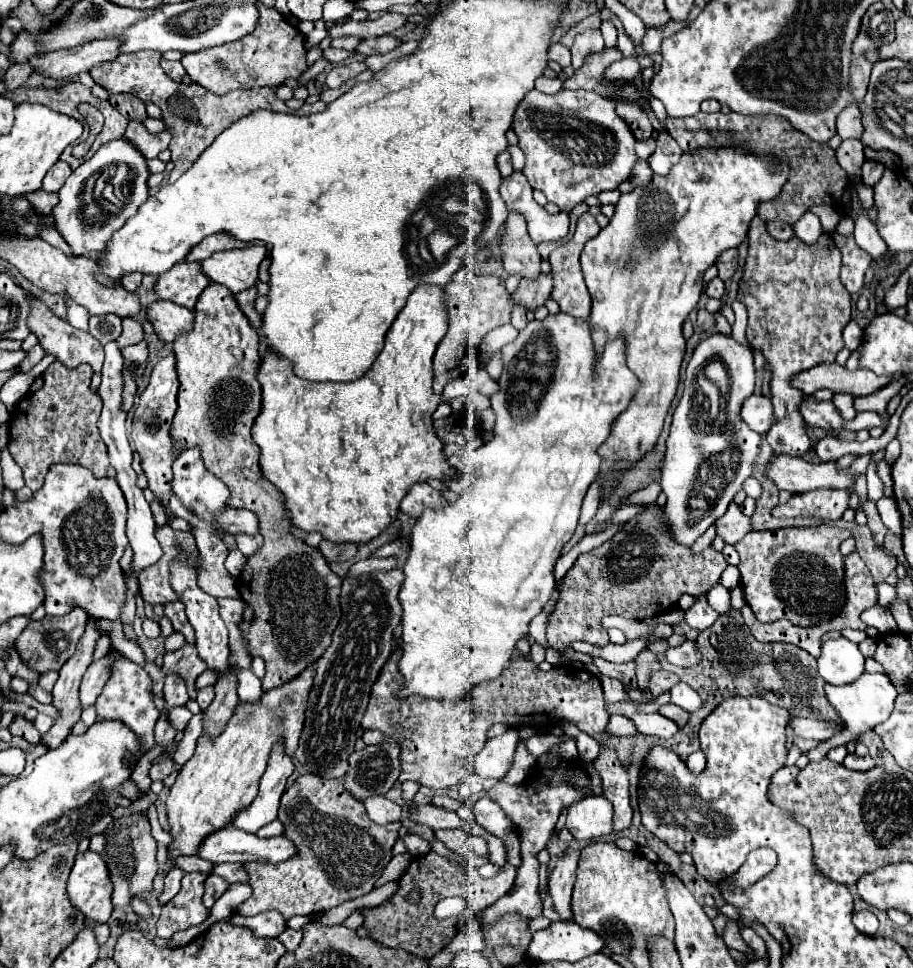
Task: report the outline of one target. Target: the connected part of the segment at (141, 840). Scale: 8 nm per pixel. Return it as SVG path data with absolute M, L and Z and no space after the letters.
M131 813L123 815L117 821L111 823L111 829L105 829L103 833L97 833L91 837L91 851L101 853L105 859L109 871L111 871L111 881L115 885L113 889L113 905L127 905L131 903L133 893L143 893L143 897L151 895L151 881L157 875L157 861L155 861L155 851L157 843L151 837L151 825L143 813Z

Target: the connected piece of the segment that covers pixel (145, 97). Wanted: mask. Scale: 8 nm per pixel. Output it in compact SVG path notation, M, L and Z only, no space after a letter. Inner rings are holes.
M157 51L125 53L125 55L119 55L117 61L113 61L113 63L105 63L105 65L99 65L97 69L91 69L91 75L93 75L95 83L105 87L111 95L113 93L131 93L145 103L155 103L163 111L165 129L171 133L169 151L173 155L171 161L175 165L167 183L175 183L179 179L179 175L183 175L197 161L199 153L203 153L203 149L207 149L207 145L211 145L211 141L223 129L227 129L231 123L235 123L239 117L245 117L247 113L257 111L257 109L293 113L291 109L287 109L285 101L281 101L275 95L275 87L255 87L255 89L233 91L223 97L215 97L211 91L203 89L197 83L191 83L191 85L175 83L161 69L159 59L161 59L161 55Z

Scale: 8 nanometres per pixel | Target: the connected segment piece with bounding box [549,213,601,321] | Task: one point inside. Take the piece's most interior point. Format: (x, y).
(570, 291)

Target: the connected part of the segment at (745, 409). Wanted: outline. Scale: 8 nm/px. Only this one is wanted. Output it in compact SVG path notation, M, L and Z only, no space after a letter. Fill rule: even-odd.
M763 395L747 397L747 401L743 401L743 407L741 407L741 419L749 425L749 429L757 431L759 435L765 435L773 423L771 399Z

